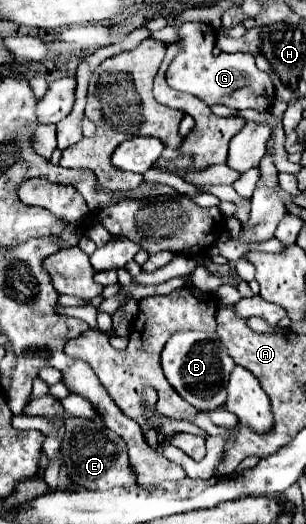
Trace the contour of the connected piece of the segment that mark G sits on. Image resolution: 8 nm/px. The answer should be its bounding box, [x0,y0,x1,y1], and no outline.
[167,23,275,111]

